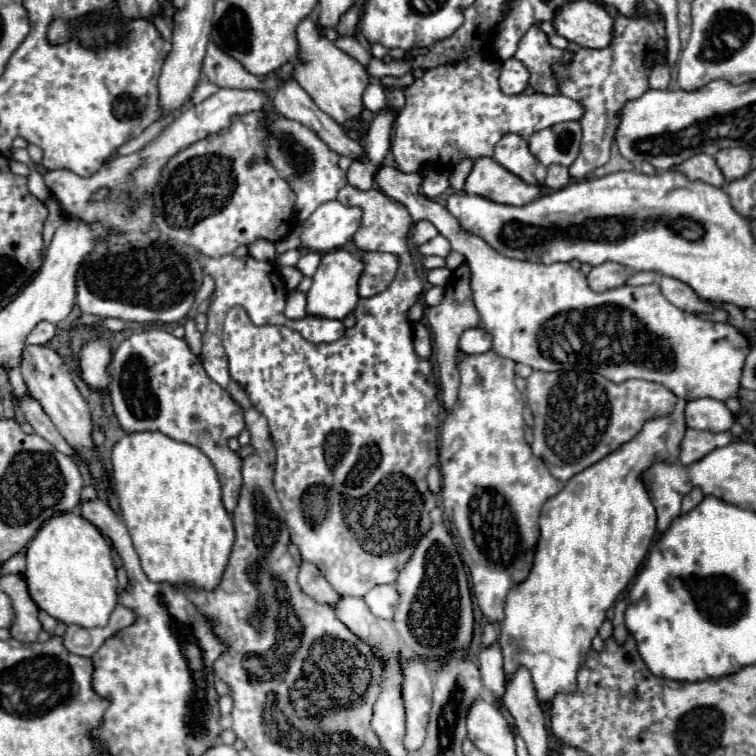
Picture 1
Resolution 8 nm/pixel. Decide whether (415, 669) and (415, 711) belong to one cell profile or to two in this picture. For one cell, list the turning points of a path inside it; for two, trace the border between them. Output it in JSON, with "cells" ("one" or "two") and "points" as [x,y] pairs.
{"cells":"one","points":[[410,690]]}

